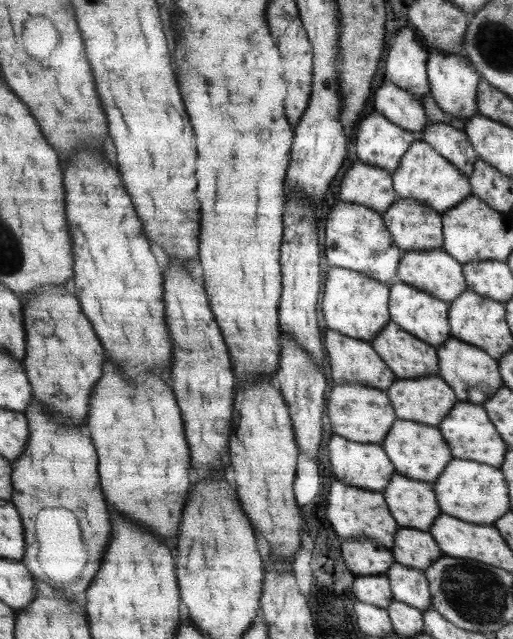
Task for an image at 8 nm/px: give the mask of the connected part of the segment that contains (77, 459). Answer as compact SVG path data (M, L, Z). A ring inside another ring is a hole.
M31 400L27 405L27 424L29 424L29 440L27 448L21 454L21 458L13 464L11 470L11 505L15 508L22 522L24 530L24 551L21 562L30 572L32 578L45 586L60 590L66 598L73 602L82 600L87 584L93 580L95 572L99 570L99 560L103 558L107 538L111 532L107 508L103 502L103 494L99 490L97 480L97 458L93 444L87 436L79 434L79 428L67 428L51 419L50 414L43 409L39 402ZM41 508L65 508L75 515L81 538L85 544L86 563L73 584L62 587L60 584L51 582L39 566L37 555L37 541L35 536L35 514Z

